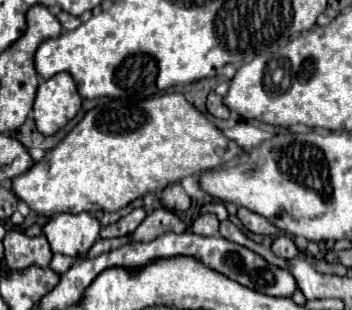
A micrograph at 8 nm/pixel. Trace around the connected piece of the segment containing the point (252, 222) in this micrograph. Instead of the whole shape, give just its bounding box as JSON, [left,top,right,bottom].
[237,208,279,236]

